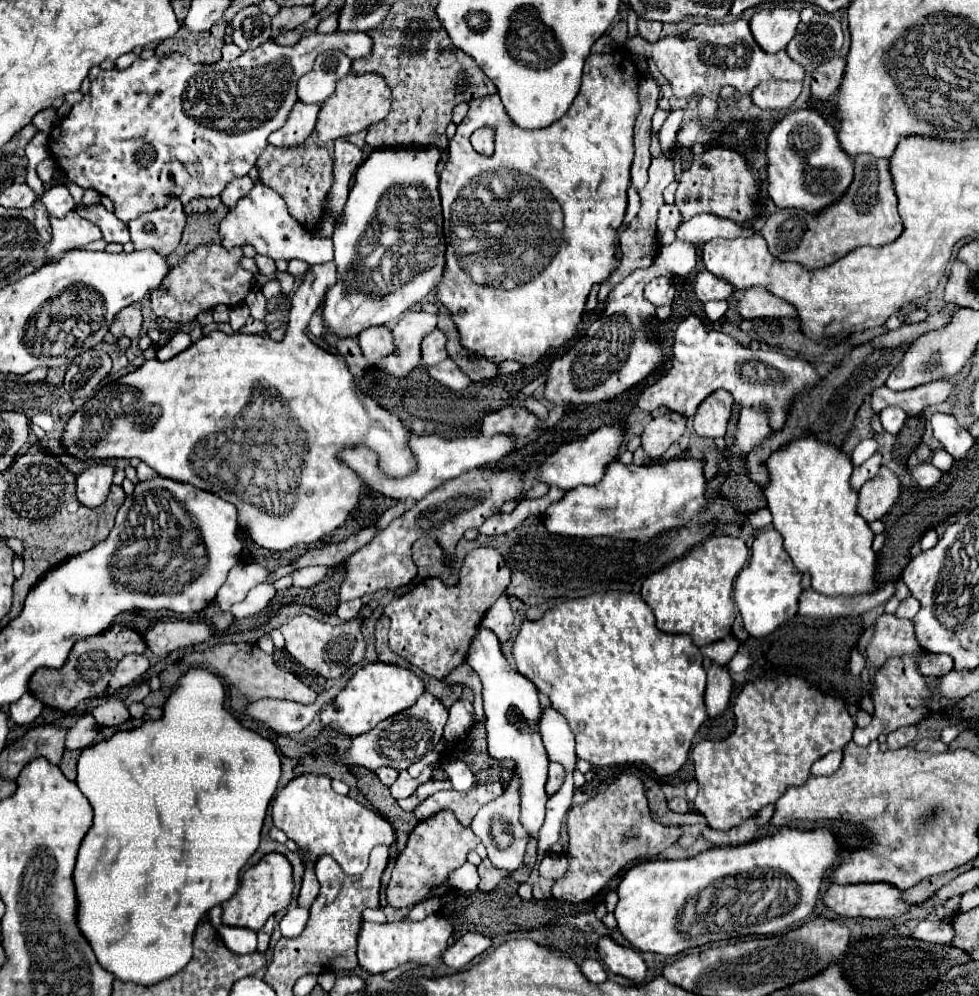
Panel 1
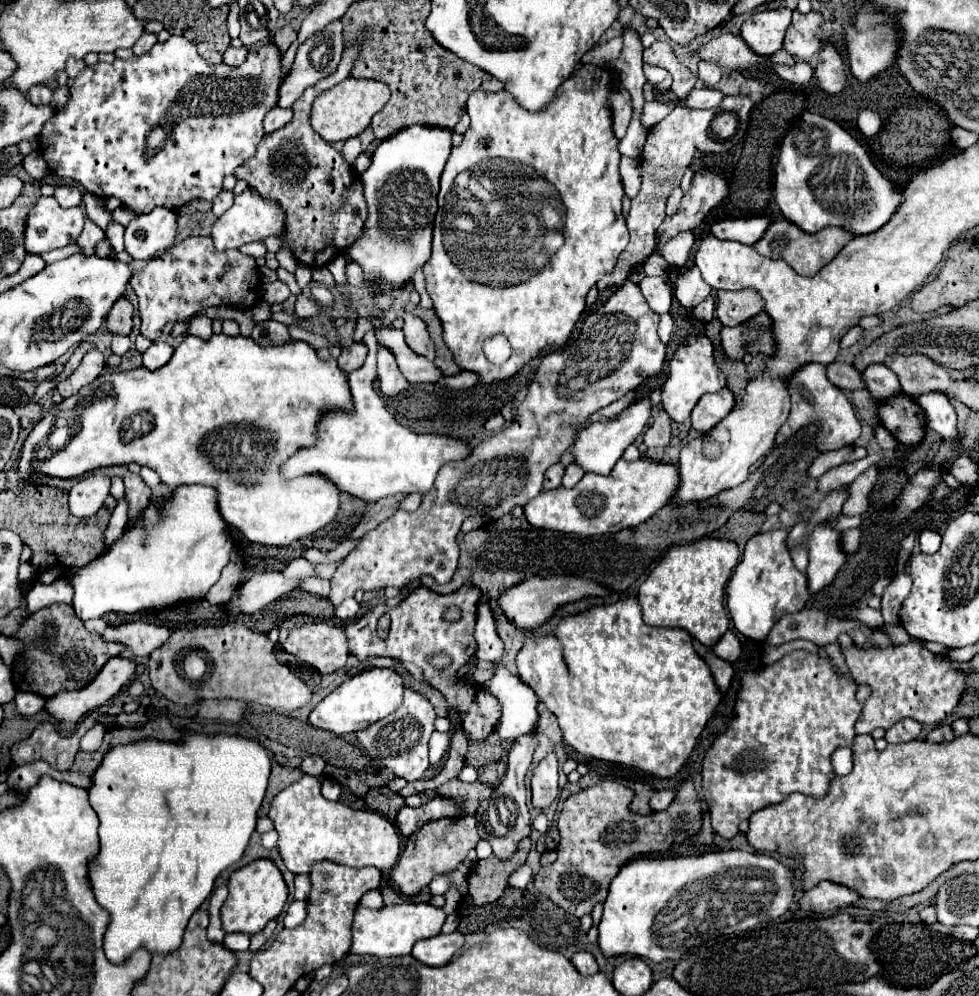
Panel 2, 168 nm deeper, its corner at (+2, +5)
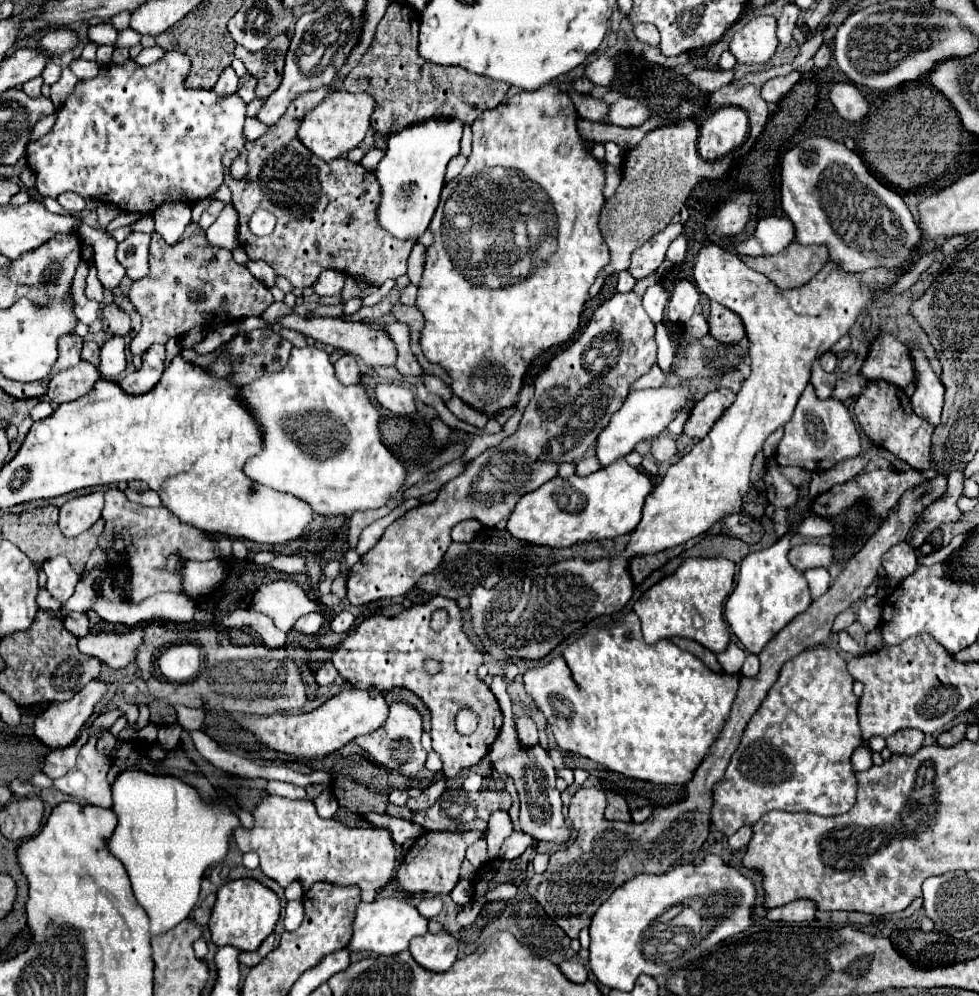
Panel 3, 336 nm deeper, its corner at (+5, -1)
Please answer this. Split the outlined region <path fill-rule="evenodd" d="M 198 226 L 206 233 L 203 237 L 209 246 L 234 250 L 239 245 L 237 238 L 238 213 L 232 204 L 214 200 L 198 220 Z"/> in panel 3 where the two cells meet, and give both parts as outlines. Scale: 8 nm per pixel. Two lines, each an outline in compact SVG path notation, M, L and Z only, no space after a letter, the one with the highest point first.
M214 200L206 210L204 210L203 214L200 216L200 220L198 220L198 226L202 228L204 231L208 229L210 225L215 222L216 218L218 218L220 212L222 212L222 209L224 208L225 204Z
M232 204L225 205L215 222L208 227L203 237L209 246L234 250L239 245L237 238L238 213Z

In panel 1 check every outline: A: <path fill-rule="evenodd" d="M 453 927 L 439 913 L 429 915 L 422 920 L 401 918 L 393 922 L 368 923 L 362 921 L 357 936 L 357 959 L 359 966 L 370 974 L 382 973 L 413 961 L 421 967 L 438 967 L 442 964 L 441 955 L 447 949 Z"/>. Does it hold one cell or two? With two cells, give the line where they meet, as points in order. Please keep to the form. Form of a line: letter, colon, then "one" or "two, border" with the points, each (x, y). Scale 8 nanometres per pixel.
A: one

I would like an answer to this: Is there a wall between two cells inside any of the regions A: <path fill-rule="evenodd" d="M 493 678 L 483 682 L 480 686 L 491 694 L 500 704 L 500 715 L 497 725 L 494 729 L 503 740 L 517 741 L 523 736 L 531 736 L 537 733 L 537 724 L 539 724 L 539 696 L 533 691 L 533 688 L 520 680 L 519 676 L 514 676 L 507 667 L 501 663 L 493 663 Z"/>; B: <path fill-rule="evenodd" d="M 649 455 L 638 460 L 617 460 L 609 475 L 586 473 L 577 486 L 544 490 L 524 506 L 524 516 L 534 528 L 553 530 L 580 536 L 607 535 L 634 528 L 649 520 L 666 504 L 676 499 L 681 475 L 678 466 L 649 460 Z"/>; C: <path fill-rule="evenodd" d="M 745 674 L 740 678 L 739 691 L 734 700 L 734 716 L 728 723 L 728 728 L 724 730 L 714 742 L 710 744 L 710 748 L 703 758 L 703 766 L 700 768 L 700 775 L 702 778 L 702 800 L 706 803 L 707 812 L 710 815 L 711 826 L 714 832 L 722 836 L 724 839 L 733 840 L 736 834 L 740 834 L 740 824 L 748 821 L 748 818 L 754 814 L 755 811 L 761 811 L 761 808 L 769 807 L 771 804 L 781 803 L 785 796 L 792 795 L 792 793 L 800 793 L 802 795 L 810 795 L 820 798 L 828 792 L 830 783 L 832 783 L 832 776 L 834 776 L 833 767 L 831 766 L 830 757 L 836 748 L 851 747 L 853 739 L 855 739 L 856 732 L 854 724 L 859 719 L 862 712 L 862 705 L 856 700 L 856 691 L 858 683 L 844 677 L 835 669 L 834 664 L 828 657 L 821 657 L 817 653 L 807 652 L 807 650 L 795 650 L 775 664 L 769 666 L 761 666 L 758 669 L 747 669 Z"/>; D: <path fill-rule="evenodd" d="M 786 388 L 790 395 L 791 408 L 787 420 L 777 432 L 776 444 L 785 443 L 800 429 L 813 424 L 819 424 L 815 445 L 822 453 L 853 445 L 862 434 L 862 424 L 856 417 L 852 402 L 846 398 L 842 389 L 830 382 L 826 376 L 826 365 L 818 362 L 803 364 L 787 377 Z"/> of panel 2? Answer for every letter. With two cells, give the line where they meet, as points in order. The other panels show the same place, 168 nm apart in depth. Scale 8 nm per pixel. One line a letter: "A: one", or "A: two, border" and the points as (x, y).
A: one
B: one
C: one
D: one

